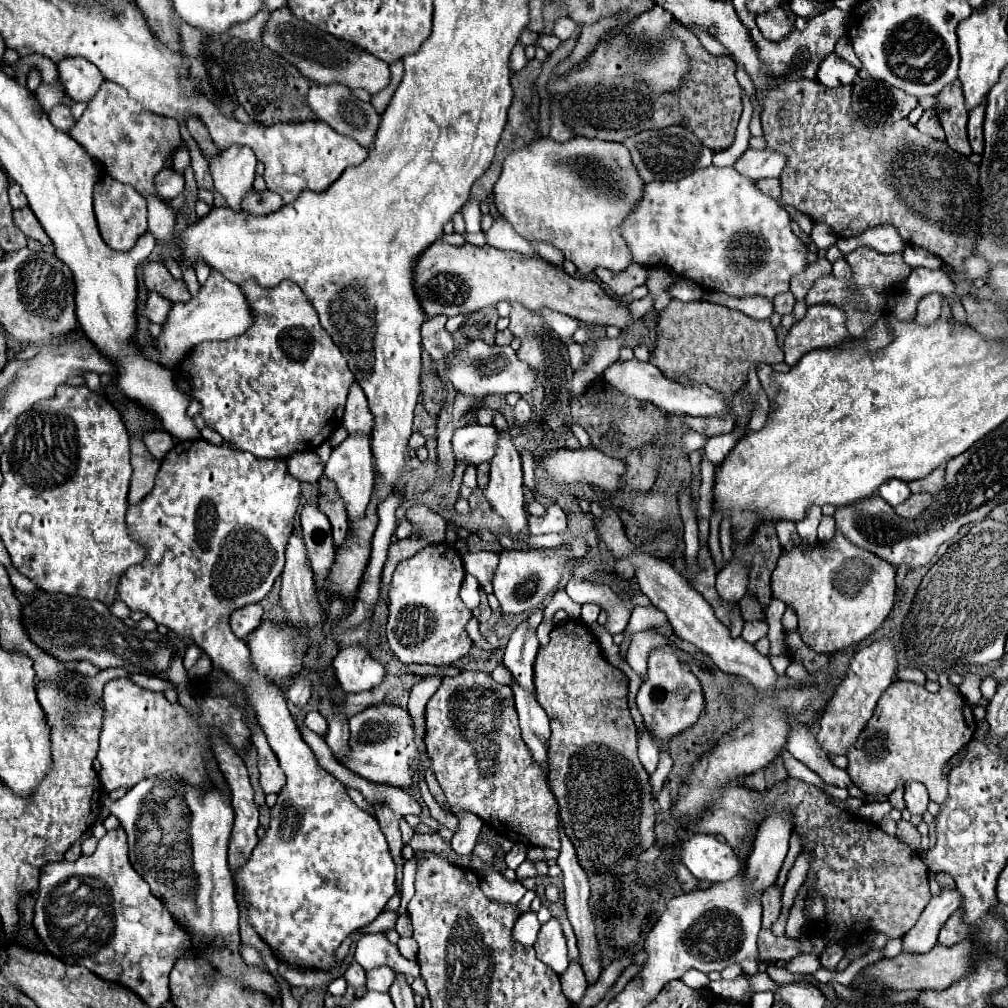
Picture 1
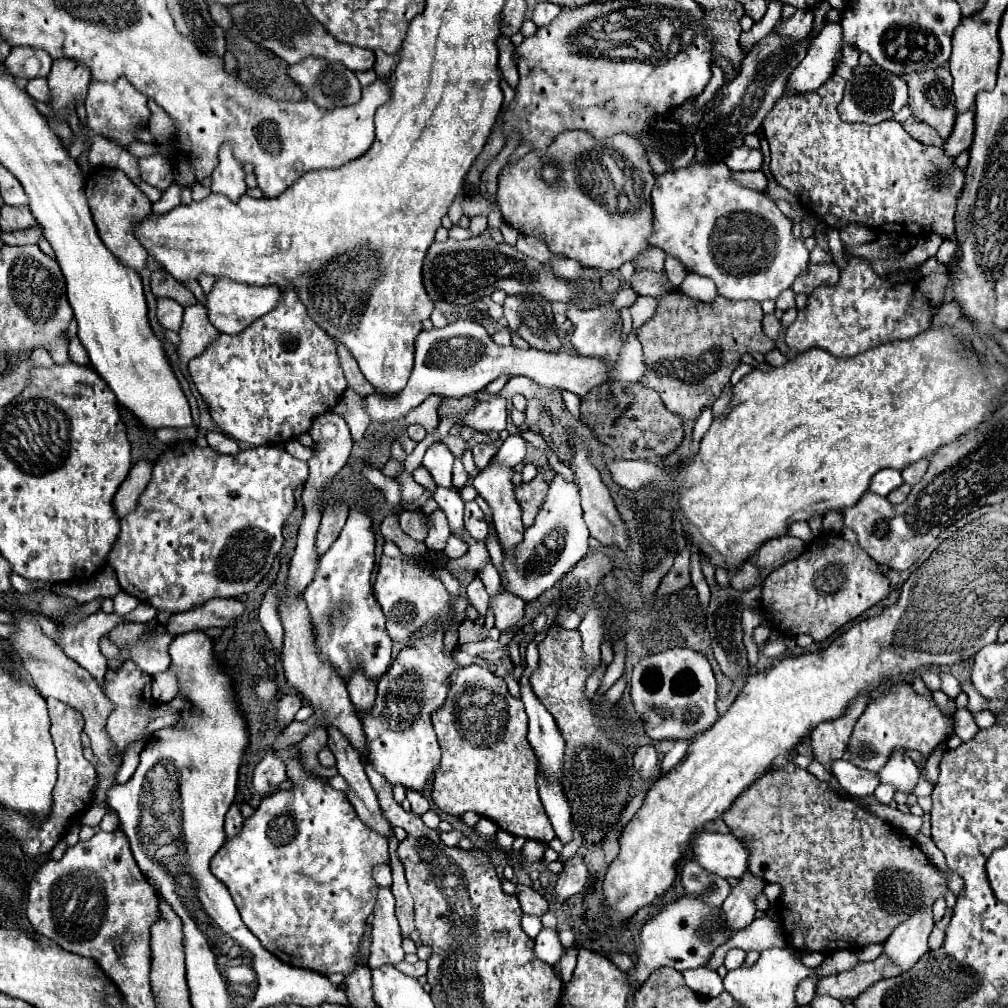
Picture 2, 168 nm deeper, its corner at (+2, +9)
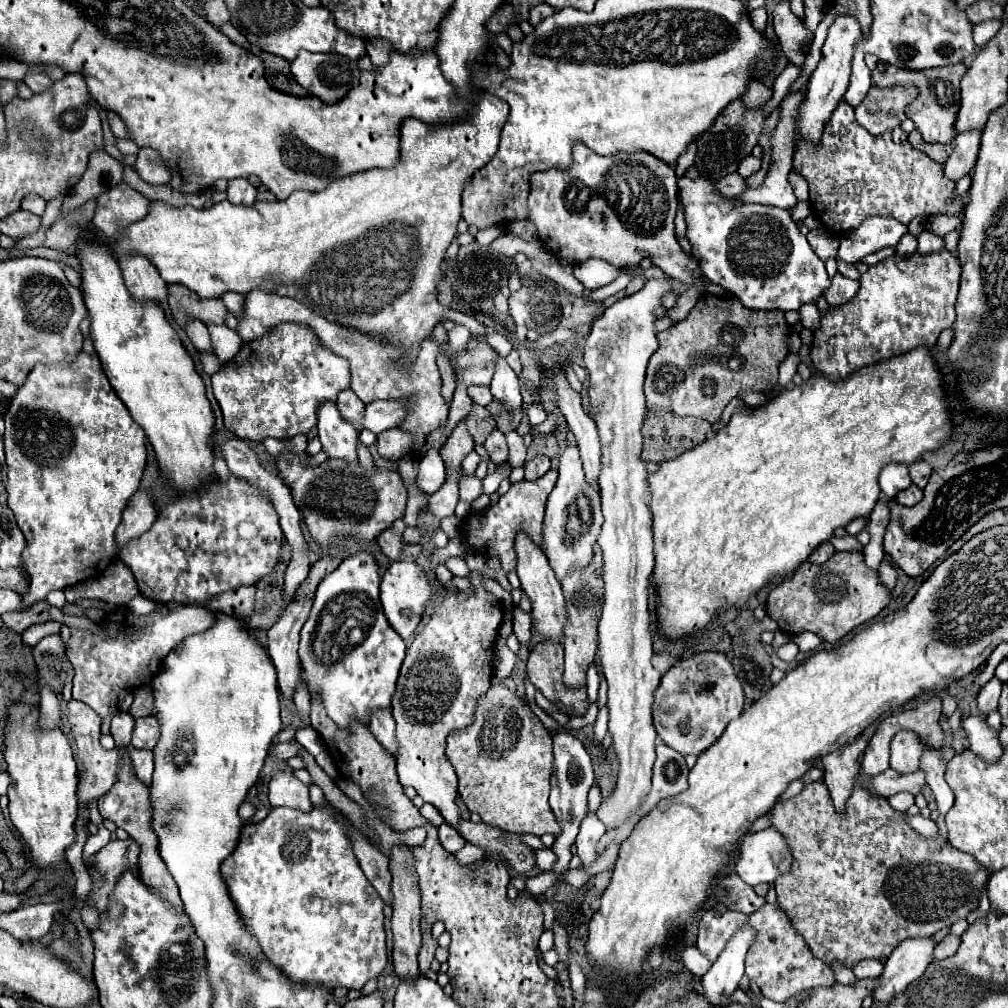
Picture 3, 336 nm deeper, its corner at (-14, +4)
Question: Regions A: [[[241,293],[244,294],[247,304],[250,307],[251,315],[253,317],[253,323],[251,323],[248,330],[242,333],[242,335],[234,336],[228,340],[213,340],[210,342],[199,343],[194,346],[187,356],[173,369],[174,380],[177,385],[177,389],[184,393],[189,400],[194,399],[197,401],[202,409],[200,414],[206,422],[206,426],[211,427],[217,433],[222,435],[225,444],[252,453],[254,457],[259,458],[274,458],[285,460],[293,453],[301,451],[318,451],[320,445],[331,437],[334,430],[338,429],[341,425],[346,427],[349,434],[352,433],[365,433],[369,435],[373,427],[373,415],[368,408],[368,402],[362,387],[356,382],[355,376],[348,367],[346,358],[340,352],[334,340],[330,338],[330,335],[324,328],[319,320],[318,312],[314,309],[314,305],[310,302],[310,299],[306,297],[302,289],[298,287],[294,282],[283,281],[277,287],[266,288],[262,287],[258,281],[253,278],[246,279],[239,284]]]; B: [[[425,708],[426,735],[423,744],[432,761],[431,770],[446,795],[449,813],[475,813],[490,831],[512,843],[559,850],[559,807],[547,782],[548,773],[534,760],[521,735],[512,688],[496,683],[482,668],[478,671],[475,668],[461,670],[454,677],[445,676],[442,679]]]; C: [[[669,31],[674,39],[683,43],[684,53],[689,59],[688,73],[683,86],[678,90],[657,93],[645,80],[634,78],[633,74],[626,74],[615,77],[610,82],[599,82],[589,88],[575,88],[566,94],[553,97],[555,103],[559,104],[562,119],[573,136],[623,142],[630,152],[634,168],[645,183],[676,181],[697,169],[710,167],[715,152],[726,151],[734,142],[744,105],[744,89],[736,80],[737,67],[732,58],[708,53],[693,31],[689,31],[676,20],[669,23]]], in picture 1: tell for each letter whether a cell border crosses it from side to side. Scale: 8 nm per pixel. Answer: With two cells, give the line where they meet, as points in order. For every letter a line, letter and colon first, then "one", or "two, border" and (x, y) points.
A: two, border (355, 380), (348, 388), (342, 424)
B: one
C: two, border (622, 141), (627, 136), (645, 129), (678, 124), (689, 129), (714, 152)

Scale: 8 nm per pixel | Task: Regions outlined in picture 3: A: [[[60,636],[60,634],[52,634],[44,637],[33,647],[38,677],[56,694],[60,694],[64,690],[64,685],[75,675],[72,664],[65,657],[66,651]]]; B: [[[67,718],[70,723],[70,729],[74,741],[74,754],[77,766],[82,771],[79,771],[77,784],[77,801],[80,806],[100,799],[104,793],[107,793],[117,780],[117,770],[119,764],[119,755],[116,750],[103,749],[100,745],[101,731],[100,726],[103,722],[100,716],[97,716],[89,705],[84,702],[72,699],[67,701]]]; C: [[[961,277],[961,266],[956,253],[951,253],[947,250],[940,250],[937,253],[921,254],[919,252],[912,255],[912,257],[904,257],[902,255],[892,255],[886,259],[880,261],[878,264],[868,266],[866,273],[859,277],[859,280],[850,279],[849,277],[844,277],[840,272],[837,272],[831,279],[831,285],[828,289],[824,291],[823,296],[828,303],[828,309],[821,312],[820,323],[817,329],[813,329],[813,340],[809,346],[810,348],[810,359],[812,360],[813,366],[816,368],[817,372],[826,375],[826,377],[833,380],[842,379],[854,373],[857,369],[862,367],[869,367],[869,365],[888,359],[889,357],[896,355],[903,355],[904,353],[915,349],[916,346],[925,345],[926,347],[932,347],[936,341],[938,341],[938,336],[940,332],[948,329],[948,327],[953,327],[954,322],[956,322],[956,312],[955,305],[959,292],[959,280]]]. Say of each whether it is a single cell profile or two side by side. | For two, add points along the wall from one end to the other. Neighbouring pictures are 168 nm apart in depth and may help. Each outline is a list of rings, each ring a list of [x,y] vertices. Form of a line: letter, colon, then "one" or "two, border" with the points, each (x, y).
A: one
B: one
C: two, border (859, 280), (857, 292), (850, 300), (839, 305), (829, 306)

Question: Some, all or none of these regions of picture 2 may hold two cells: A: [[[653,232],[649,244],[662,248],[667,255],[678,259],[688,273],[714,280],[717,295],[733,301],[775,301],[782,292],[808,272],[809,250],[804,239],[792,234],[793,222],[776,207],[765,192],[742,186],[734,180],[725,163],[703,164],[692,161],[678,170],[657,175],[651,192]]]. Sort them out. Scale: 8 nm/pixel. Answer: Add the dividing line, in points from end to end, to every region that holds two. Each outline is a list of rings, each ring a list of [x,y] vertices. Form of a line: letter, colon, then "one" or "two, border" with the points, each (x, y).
A: one

